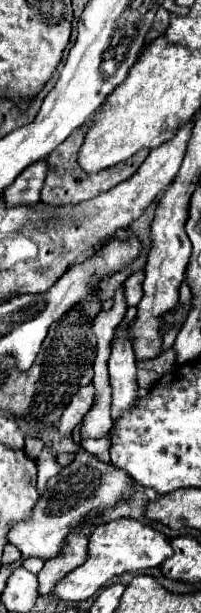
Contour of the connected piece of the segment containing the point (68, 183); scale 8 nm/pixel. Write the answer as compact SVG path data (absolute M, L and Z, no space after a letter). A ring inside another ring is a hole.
M89 118L85 124L81 124L81 128L77 128L75 132L71 132L71 136L67 136L67 140L63 144L59 144L59 148L55 148L49 156L47 156L47 178L45 178L45 184L43 184L43 190L41 190L41 202L49 204L49 206L67 206L67 204L79 204L79 202L85 202L85 200L91 200L107 190L111 190L113 186L117 186L119 182L131 178L137 168L145 162L149 150L139 150L135 156L131 156L131 160L125 160L121 164L115 164L107 170L101 170L101 172L95 172L95 174L87 174L79 162L77 162L77 154L79 154L79 148L83 144L83 138L85 138L85 132L87 128L91 126L93 118Z

